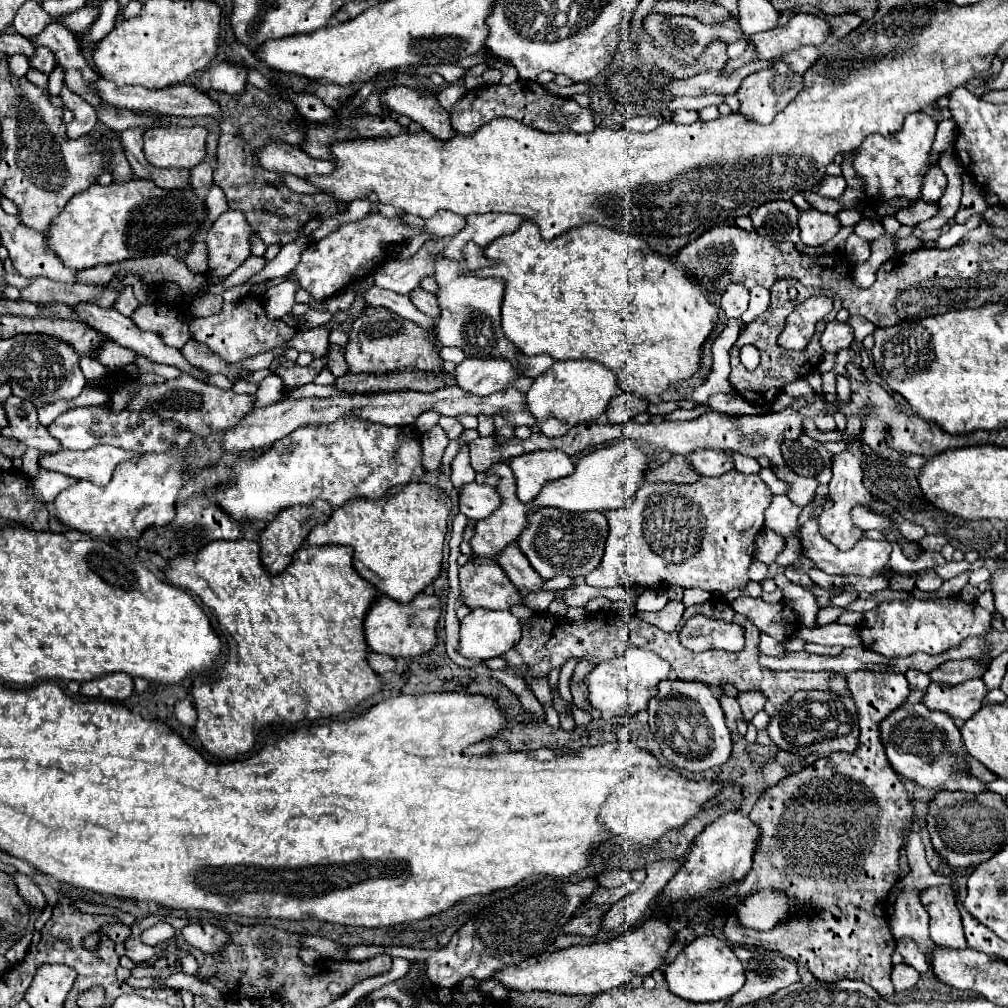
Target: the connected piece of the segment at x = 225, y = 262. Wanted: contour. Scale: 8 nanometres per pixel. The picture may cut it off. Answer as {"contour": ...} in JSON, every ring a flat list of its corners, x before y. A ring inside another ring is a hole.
{"contour":[[224,212,206,234,208,270,204,278,224,280,250,256,252,228,242,212]]}

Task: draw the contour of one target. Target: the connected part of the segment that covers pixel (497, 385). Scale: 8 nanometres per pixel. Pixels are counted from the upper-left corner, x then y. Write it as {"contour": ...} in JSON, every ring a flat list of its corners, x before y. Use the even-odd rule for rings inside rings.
{"contour":[[466,358,456,366,454,376,460,388,478,396,494,394,506,388,526,392,532,384,532,378,520,378,506,358]]}

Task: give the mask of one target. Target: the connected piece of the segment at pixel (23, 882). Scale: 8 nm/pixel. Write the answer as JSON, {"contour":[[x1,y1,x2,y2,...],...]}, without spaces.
{"contour":[[16,872,14,882,16,882,16,888,18,888,18,894,24,900,28,900,30,906,34,906,34,908,44,908,46,906,46,898,44,898,42,890,38,888,38,884,32,878,28,878,22,872]]}

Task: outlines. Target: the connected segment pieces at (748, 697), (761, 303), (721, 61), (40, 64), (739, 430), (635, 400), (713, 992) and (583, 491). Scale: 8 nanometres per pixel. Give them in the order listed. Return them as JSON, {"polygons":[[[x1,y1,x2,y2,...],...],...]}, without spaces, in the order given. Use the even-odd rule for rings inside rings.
{"polygons":[[[758,691,739,693,737,700,744,718,748,718,748,720,752,718,752,714,754,714,754,712,763,710,764,704,766,702,764,694]],[[754,286,752,290,750,290,750,306,748,306,748,310,742,314,742,318,740,318,740,332,758,316,758,314,762,314,770,303,771,293,770,290,766,288,762,288,762,286]],[[718,40,714,44,710,44,710,48,706,48,706,52,700,58,700,64,692,64,690,68,686,68,686,76,694,76,694,74,700,74,706,70,722,70,726,60,728,60,726,46]],[[38,46,34,56,30,58,30,66,44,72,44,74,50,74,54,70,54,66,56,66,56,60,54,60,54,54,50,52,50,48]],[[814,394,814,404,808,406,806,398,800,396,794,400,794,404,786,410,780,412,766,412,758,416,740,416,740,418,730,418,728,414,720,414,714,410,704,412,696,420,669,421,666,420,664,425,664,446,661,449,672,452,672,454,690,454,698,448,718,448,718,450,730,450,730,452,740,452,746,456,766,456,770,461,770,470,788,484,786,496,796,504,796,506,806,506,814,490,818,488,818,481,814,477,798,476,794,474,790,467,782,458,780,446,786,440,796,440,806,434,802,420,810,418,814,414,814,406,818,406,820,412,836,412,832,404,826,402,824,394]],[[622,392,622,394,618,394,618,396,614,396,614,398,610,400,604,416,606,416,608,422,614,422,614,424,616,424,616,422,618,422,618,424,622,424,622,422,632,422,636,414,646,412,648,404,650,404,650,402,646,402,646,400,642,402,642,398,638,398,638,396,632,396,632,394]],[[700,936,694,942,690,942,674,962,670,962,664,970,666,982,670,986,670,992,684,1000,694,1002,718,1002,728,1000,734,996,746,982,744,964,736,958,732,948,718,940,716,936]],[[622,438,620,442,614,442,606,448,600,448,582,456,576,464,574,474,548,482,540,490,538,498,530,504,530,508,536,510,544,506,554,506,554,508,570,510,570,512,586,512,586,510,606,512,606,510,624,508,626,504,630,504,634,494,638,492,650,464,652,460,638,446,634,446,632,438]]]}

